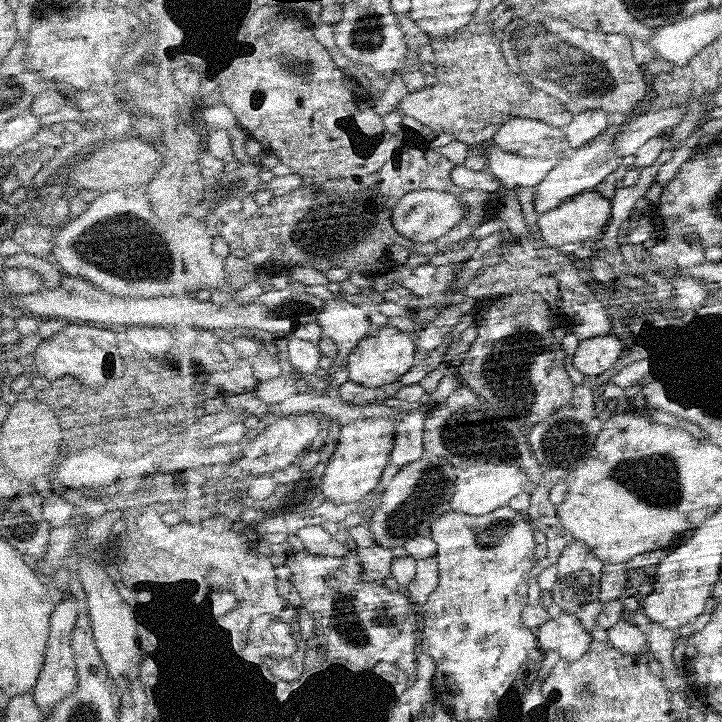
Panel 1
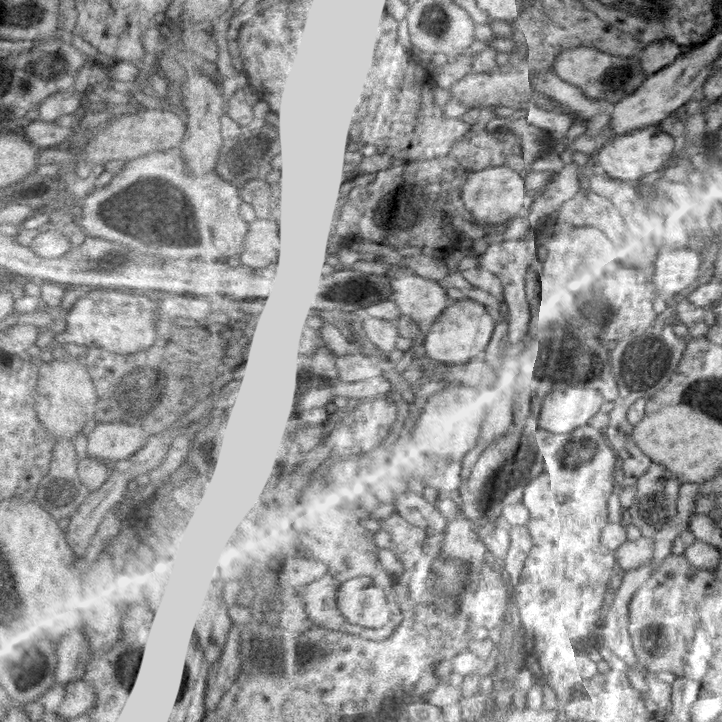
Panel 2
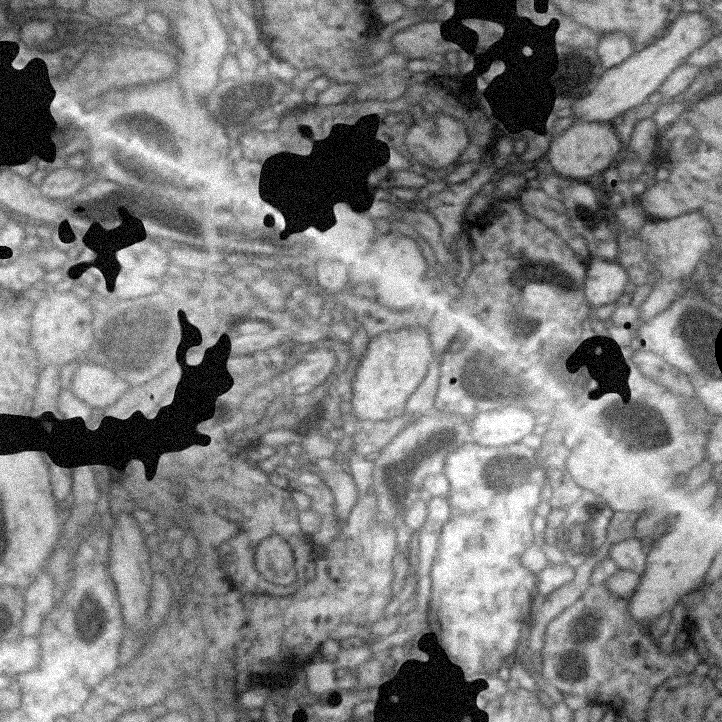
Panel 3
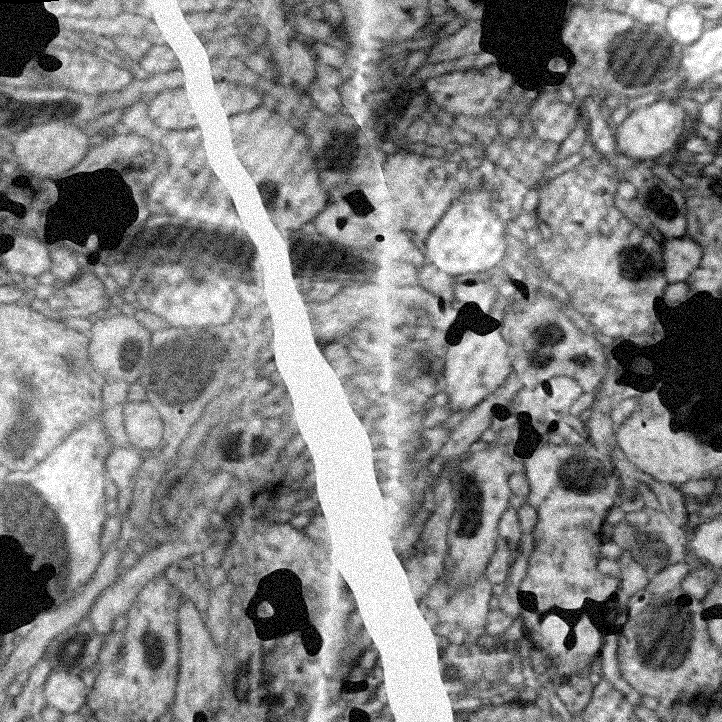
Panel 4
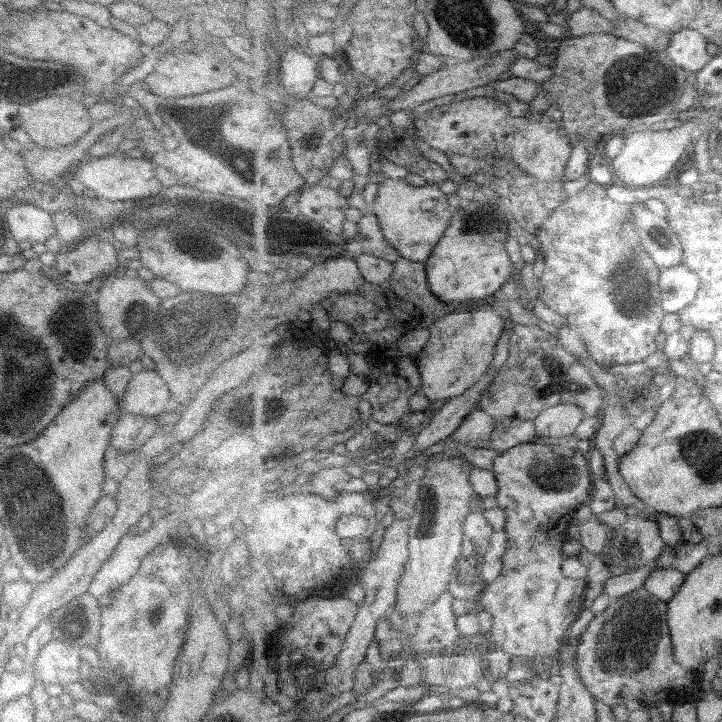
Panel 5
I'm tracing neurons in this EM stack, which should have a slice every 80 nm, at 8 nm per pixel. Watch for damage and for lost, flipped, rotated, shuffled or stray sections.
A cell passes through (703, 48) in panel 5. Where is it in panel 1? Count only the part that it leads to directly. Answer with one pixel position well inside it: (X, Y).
(586, 127)

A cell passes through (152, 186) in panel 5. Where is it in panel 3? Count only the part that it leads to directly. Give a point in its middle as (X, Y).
(62, 183)

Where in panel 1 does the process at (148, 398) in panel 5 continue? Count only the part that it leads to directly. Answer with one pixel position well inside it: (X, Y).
(85, 471)

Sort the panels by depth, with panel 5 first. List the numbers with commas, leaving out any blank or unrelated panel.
5, 4, 3, 2, 1

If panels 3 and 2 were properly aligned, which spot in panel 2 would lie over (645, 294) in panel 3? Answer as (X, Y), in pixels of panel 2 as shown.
(719, 274)

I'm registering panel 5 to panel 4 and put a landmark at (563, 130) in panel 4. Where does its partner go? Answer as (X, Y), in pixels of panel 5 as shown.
(558, 162)

